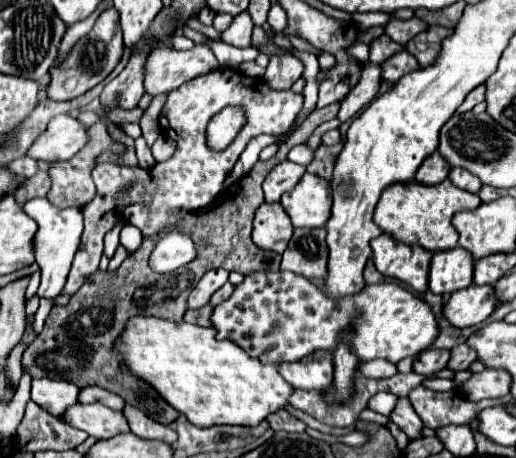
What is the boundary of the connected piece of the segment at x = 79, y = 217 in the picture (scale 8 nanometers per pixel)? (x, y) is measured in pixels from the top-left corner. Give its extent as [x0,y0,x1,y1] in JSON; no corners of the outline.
[24,199,84,299]

